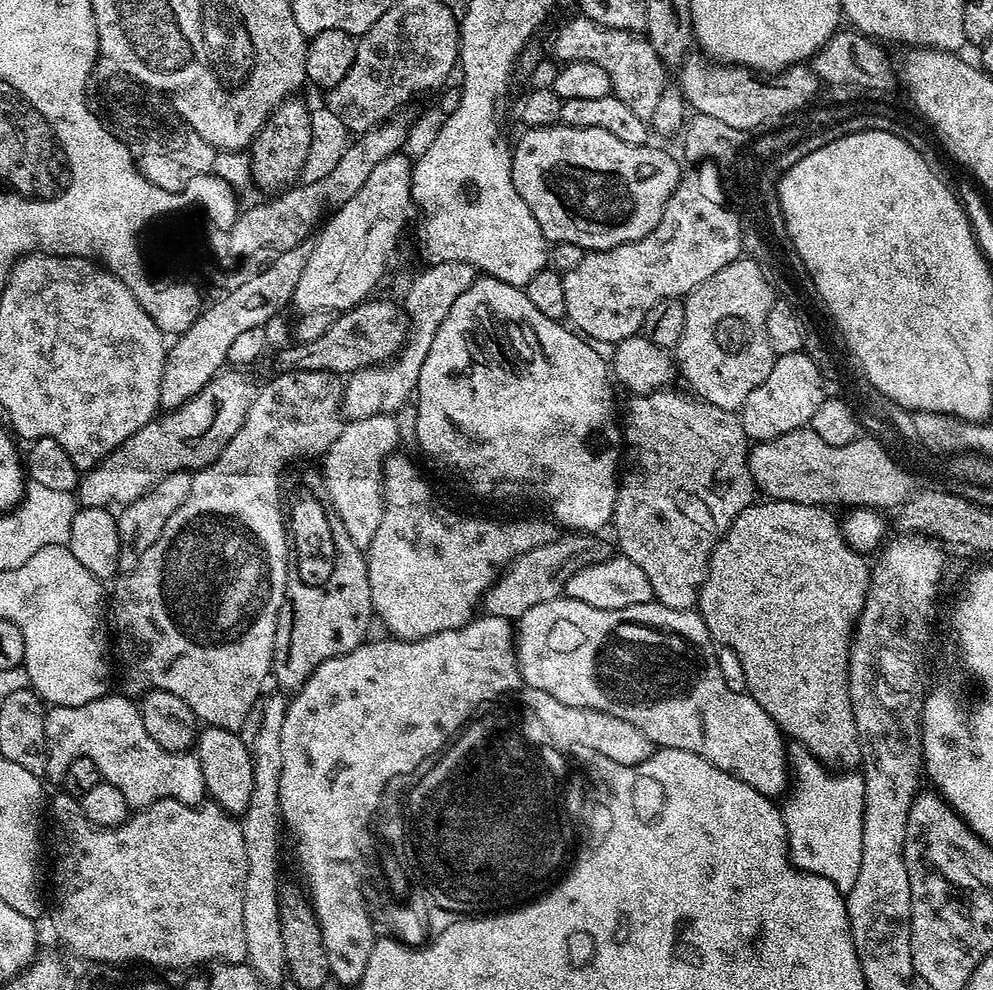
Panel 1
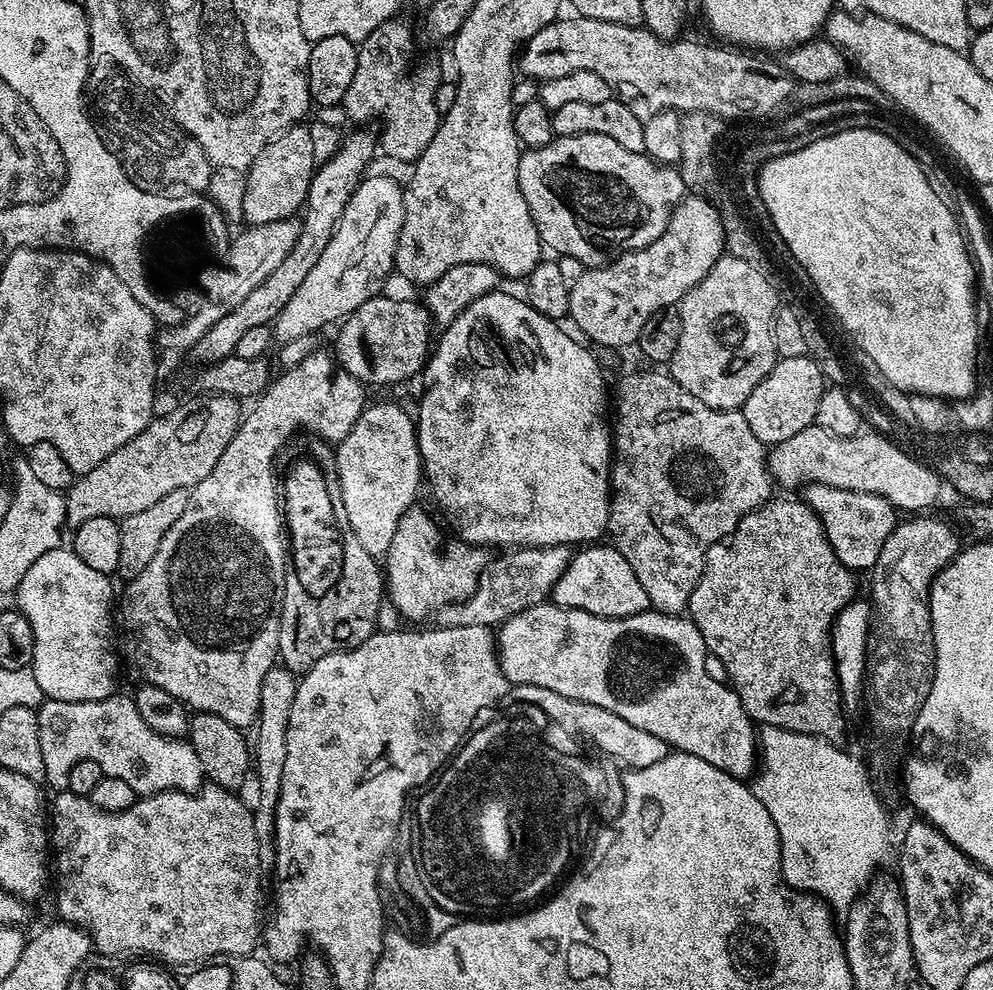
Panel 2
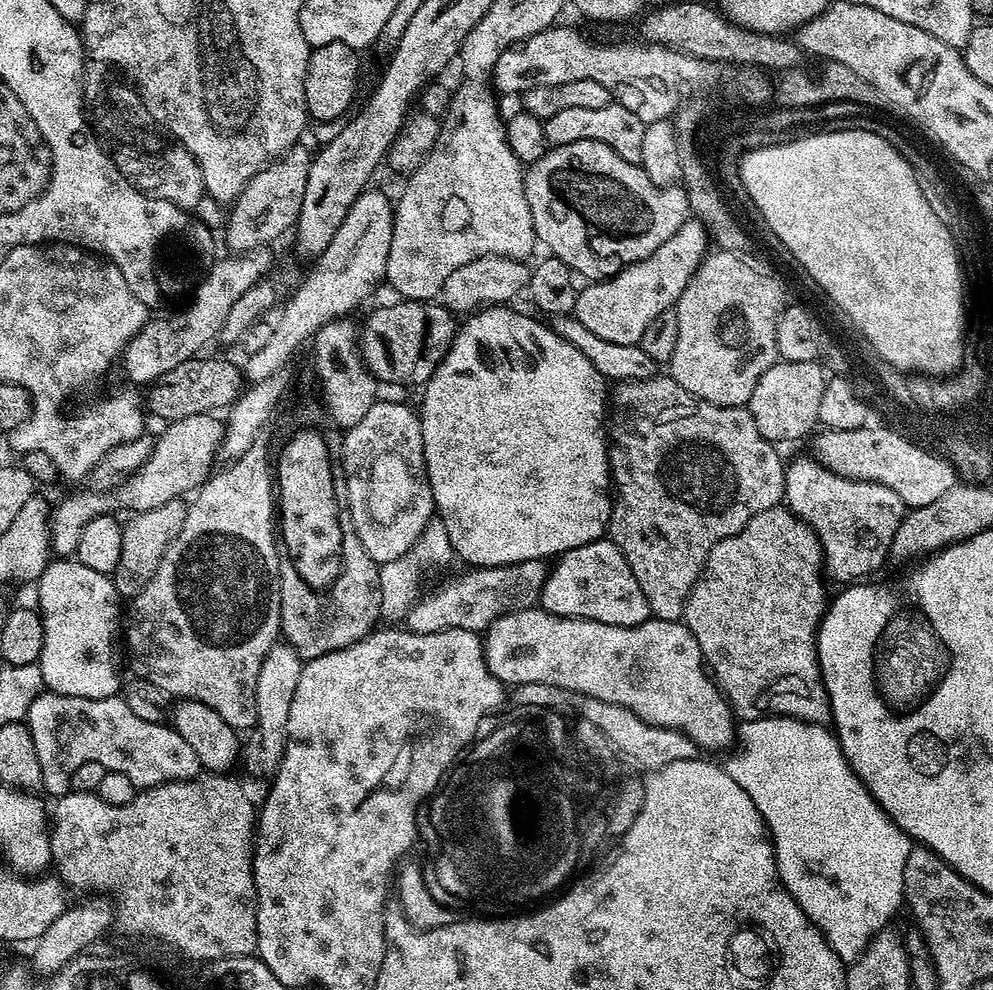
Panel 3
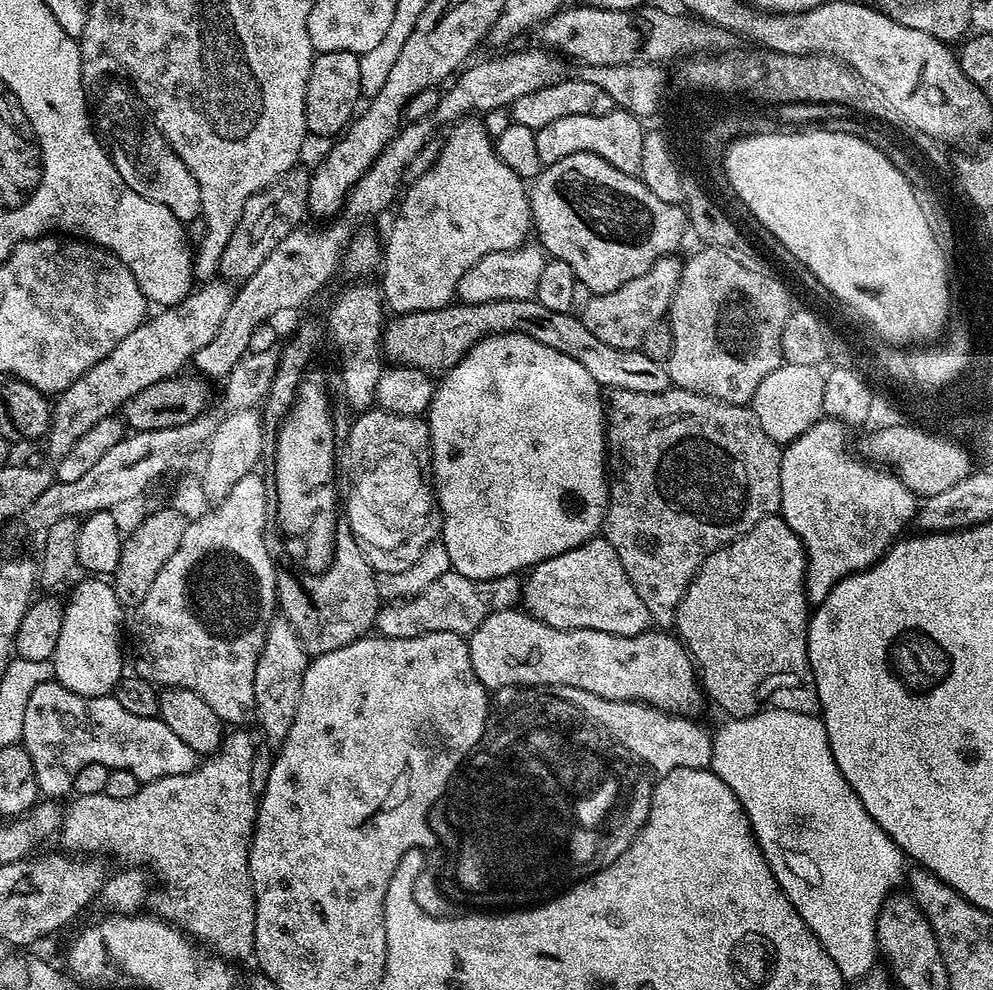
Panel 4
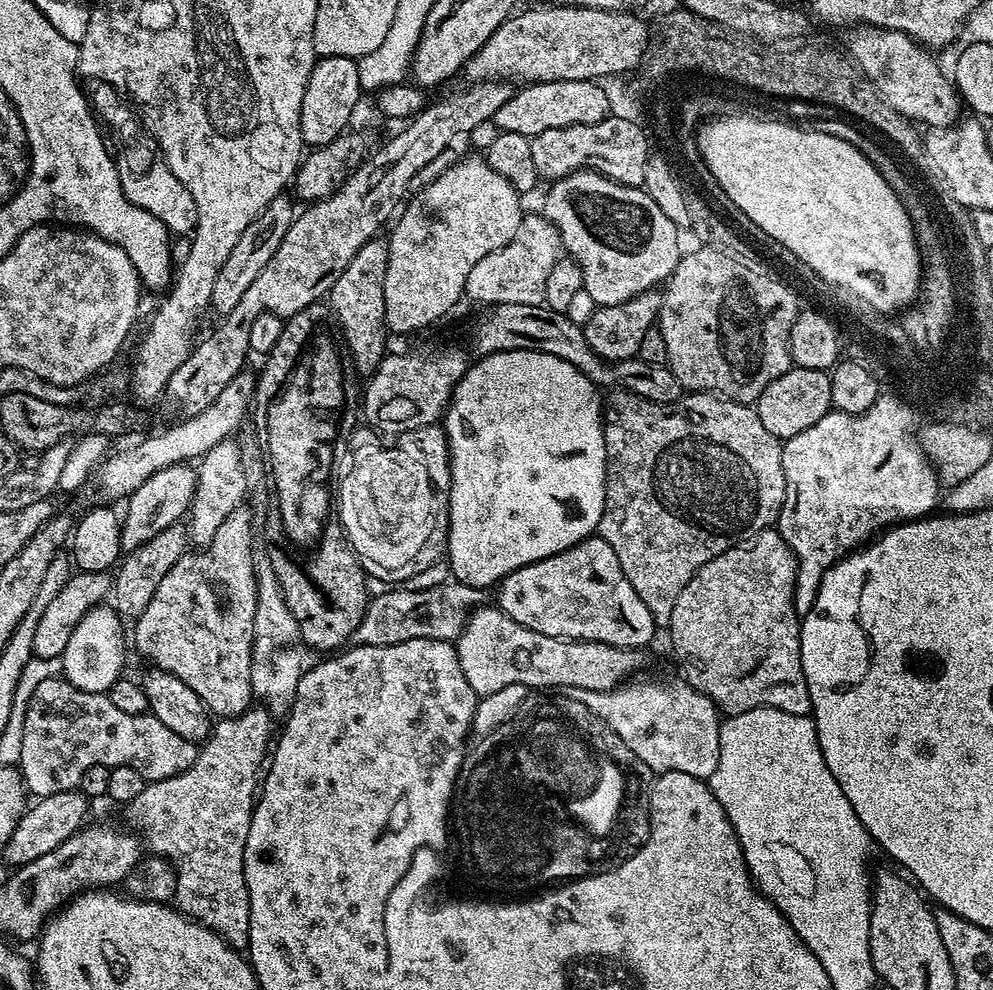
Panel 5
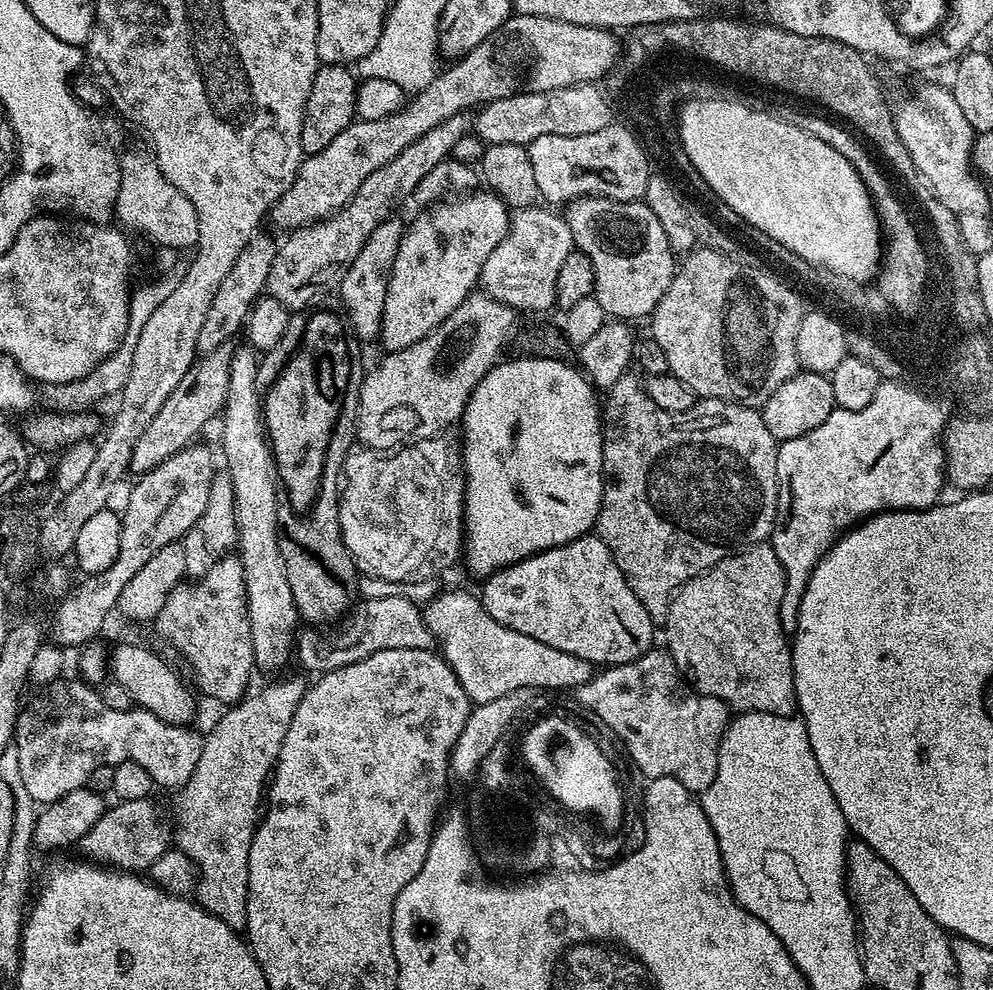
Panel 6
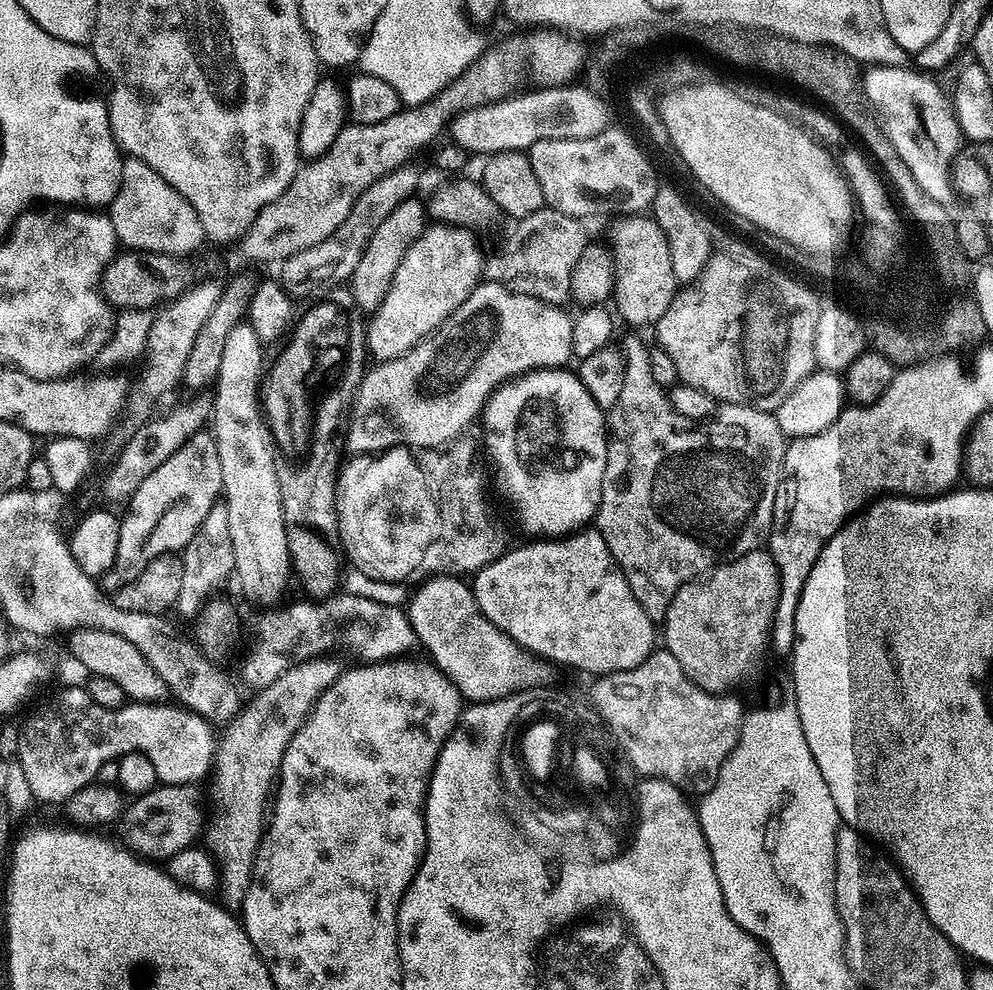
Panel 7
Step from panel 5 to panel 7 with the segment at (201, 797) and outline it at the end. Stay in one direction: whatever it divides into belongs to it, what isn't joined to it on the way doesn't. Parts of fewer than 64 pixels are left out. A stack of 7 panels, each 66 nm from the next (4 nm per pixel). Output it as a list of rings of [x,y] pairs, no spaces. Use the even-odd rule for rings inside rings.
[[[336,658],[290,664],[284,674],[259,689],[256,697],[249,704],[247,701],[233,720],[227,721],[225,728],[228,729],[219,733],[210,773],[212,785],[208,792],[206,788],[206,800],[212,803],[212,813],[207,813],[202,840],[216,862],[219,899],[229,910],[243,909],[252,884],[252,867],[266,827],[266,805],[277,783],[286,746],[290,746],[294,734],[312,713],[316,699],[340,677],[341,671],[342,665]]]

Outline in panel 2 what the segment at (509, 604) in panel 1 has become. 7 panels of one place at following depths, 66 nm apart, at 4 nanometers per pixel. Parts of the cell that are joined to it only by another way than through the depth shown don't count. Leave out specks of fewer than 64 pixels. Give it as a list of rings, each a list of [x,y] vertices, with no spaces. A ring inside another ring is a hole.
[[[566,544],[505,551],[497,555],[500,556],[497,560],[496,557],[489,559],[478,578],[474,594],[470,594],[470,598],[466,598],[461,604],[446,605],[441,612],[436,613],[435,623],[441,628],[486,626],[495,629],[514,614],[522,614],[522,610],[530,610],[545,603],[573,555],[573,549]]]

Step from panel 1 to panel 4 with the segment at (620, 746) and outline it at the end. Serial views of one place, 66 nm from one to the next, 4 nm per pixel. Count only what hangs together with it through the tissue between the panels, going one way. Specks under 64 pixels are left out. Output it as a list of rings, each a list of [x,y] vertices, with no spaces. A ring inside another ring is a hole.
[[[550,684],[546,691],[554,698],[562,698],[562,702],[578,706],[578,710],[603,726],[640,763],[648,765],[653,773],[673,772],[675,768],[708,768],[711,765],[713,733],[707,732],[699,724],[699,719],[673,716],[671,712],[664,712],[650,704],[640,704],[637,700],[598,698],[598,694],[590,694],[590,690],[578,690],[574,686]]]

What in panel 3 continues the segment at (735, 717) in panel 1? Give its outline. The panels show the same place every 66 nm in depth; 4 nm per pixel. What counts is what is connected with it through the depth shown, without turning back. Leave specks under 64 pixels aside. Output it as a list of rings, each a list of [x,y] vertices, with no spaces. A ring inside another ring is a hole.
[[[533,606],[521,612],[508,612],[495,620],[488,627],[483,642],[488,668],[505,686],[545,684],[598,698],[622,706],[654,726],[686,734],[700,750],[709,748],[712,752],[720,752],[723,748],[731,749],[737,739],[738,728],[735,723],[732,725],[734,713],[728,699],[706,671],[698,642],[683,622],[650,618],[638,626],[610,626],[593,620],[555,616]]]

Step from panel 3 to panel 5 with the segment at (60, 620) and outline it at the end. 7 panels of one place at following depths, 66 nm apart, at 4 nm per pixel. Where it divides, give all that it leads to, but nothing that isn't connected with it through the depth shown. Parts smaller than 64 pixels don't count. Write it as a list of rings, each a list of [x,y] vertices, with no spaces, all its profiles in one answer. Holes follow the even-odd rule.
[[[97,606],[74,626],[70,642],[63,654],[63,679],[69,680],[78,690],[107,693],[114,682],[121,679],[124,668],[124,624],[119,612],[112,606]]]

